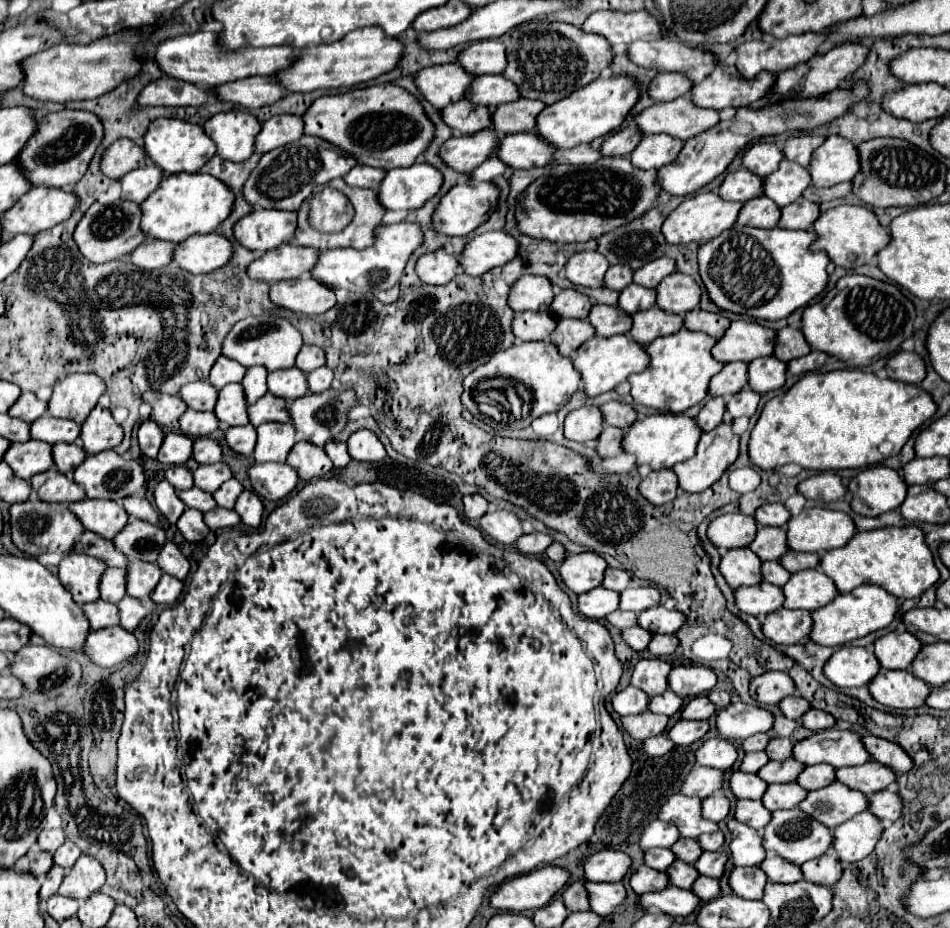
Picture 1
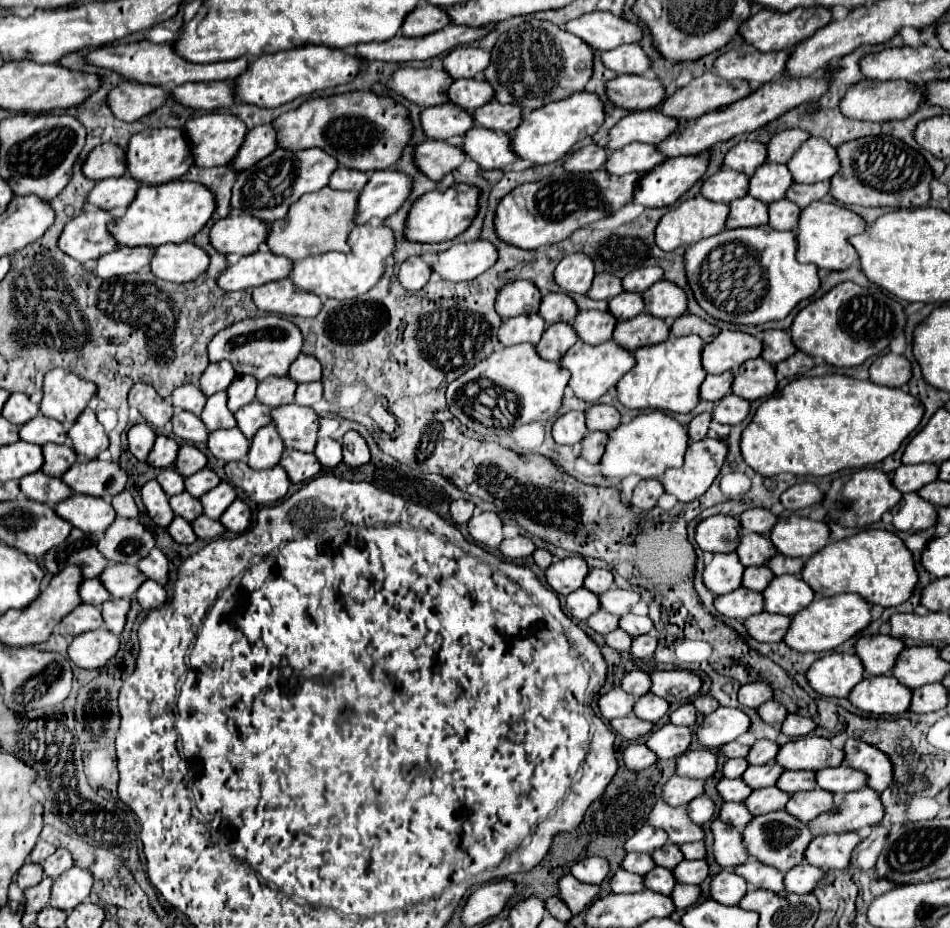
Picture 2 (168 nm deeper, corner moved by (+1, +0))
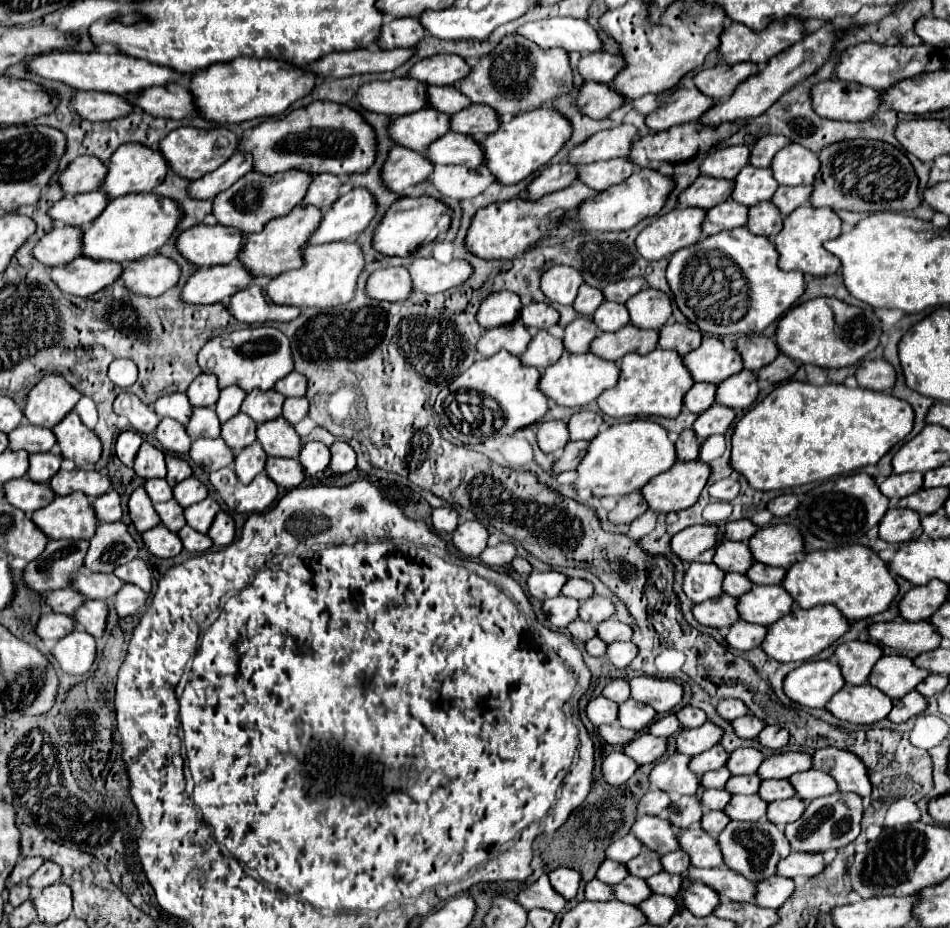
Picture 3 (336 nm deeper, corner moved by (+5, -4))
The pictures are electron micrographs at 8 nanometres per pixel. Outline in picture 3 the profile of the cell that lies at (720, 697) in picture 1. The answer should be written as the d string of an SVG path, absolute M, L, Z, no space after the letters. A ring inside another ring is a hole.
M683 706L677 712L677 718L679 718L683 728L697 728L707 720L707 714L701 708L695 708L695 706Z

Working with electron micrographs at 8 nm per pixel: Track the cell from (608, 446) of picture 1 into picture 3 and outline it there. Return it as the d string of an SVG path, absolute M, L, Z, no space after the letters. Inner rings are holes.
M579 440L579 442L569 442L561 454L561 458L553 464L553 472L563 472L563 470L575 470L575 466L579 466L579 462L583 460L583 454L587 454L587 440Z

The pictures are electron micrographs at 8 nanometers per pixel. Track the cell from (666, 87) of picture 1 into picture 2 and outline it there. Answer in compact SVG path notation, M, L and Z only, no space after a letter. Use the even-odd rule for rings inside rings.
M619 74L605 84L607 98L625 110L649 110L663 102L665 88L657 78Z

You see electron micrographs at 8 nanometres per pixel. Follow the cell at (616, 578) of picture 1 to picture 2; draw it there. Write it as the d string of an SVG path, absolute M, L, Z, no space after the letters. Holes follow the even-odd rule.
M597 568L591 570L583 582L583 588L591 590L593 594L603 594L611 586L613 586L613 574L609 570L597 570Z

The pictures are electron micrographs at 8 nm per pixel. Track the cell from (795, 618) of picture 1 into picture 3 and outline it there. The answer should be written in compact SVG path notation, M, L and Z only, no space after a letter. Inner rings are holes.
M737 620L731 626L731 630L725 636L725 640L729 642L729 646L733 646L737 650L751 650L751 648L761 646L765 634L767 634L767 628L765 626L755 626L755 624Z

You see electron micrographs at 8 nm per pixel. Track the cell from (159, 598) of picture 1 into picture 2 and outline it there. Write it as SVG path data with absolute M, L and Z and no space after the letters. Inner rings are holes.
M145 580L145 582L139 586L137 602L141 604L143 610L153 610L155 606L161 606L165 600L167 600L167 592L165 592L165 588L159 586L157 582Z

